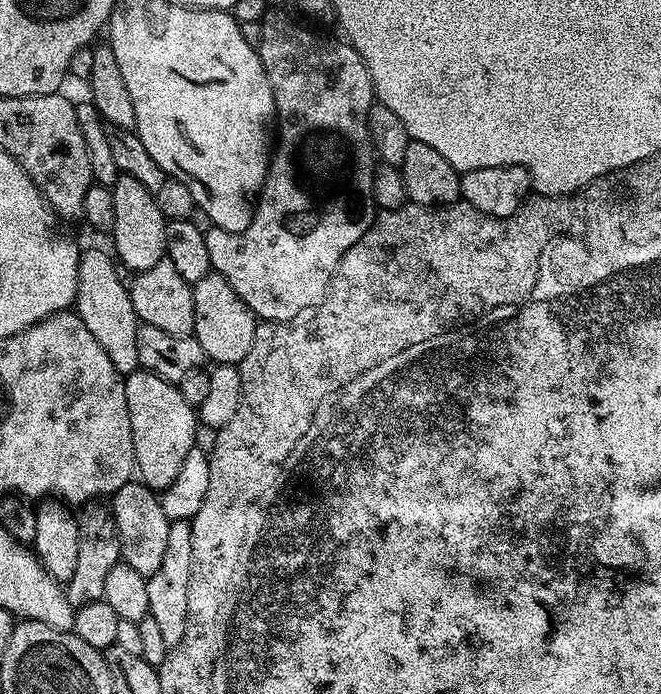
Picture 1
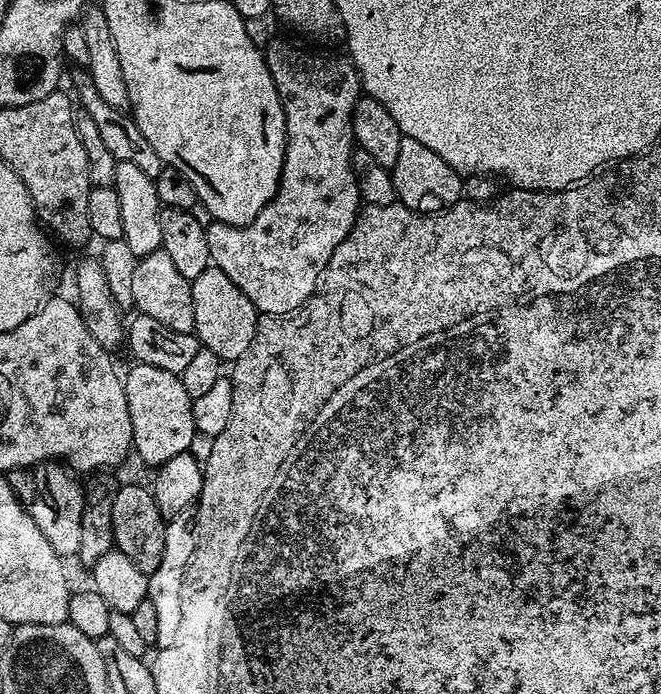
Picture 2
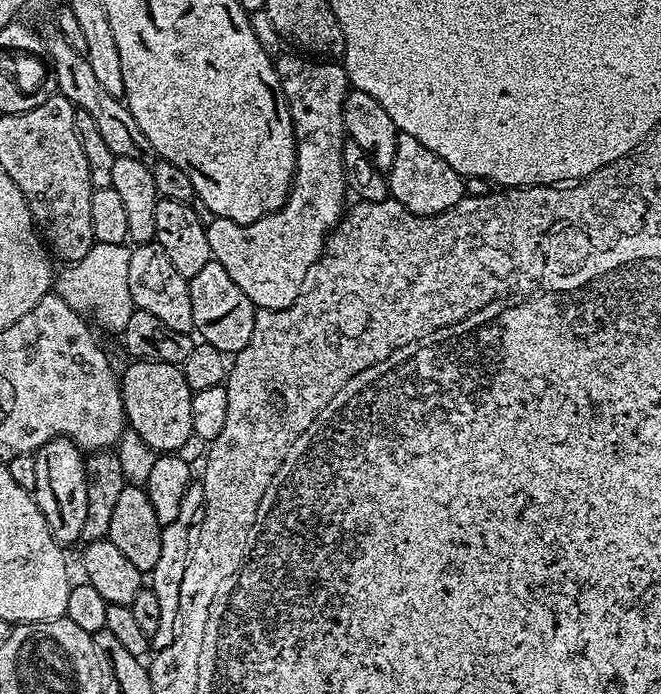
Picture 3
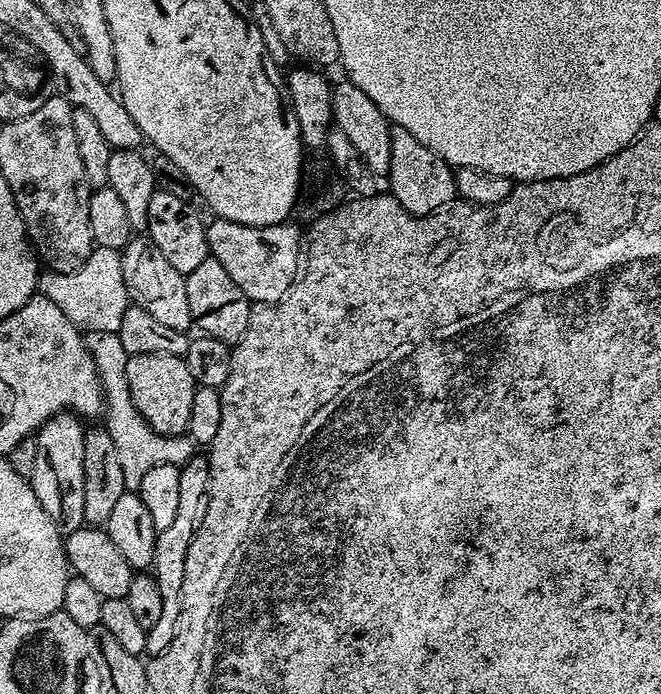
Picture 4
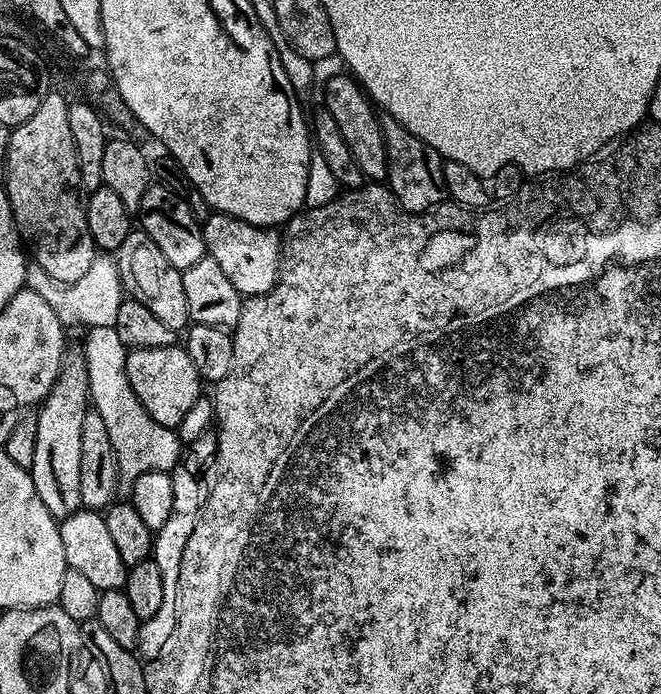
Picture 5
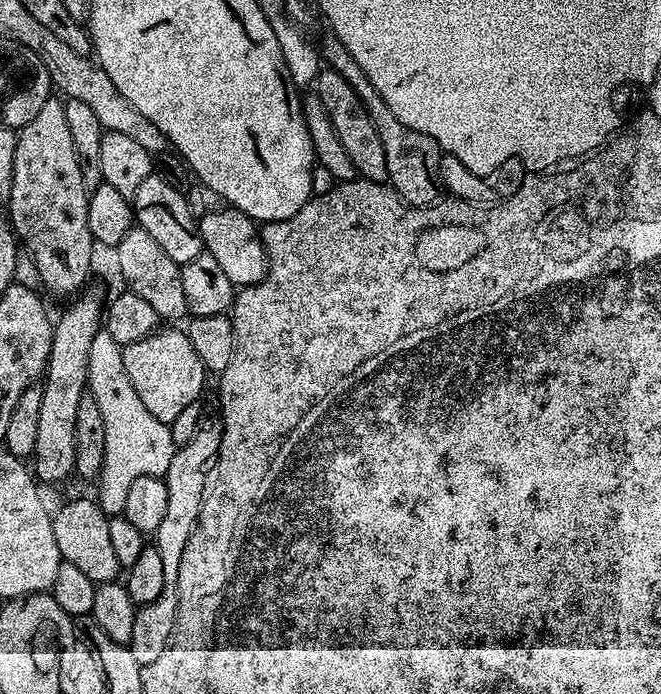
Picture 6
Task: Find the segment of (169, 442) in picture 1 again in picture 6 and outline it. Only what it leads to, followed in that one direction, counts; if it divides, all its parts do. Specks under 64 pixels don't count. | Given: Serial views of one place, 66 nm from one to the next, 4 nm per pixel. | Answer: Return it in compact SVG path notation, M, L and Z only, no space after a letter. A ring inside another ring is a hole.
M161 327L146 338L124 348L126 375L130 377L130 383L134 385L138 398L142 398L146 410L150 410L150 414L154 414L154 418L158 418L163 424L169 426L174 422L174 418L178 418L178 414L182 414L182 410L186 410L186 406L197 403L201 399L200 391L204 388L204 376L206 377L205 366L198 358L198 354L194 354L194 346L190 346L187 331L180 329L179 332L176 328L179 327Z

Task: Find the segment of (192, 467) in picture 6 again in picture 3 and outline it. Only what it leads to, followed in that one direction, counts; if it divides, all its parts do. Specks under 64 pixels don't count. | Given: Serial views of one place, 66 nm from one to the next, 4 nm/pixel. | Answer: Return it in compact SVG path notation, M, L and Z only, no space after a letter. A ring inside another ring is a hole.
M200 482L189 484L182 498L182 507L178 509L178 518L174 522L163 525L160 529L162 551L158 554L158 562L150 574L150 587L154 598L158 598L159 621L158 630L150 638L153 649L159 650L170 646L176 637L176 625L180 618L180 595L182 594L182 574L186 574L188 555L192 553L194 543L194 525L204 507L204 485Z

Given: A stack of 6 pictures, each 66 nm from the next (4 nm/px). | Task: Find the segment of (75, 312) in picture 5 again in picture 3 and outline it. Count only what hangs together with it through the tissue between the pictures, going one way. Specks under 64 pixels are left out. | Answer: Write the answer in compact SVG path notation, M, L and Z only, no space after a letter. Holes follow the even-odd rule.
M98 243L92 245L85 256L75 261L53 281L55 295L63 298L68 306L80 316L92 318L108 329L122 332L136 307L130 297L129 272L131 249L125 244ZM94 316L94 318L92 317Z

